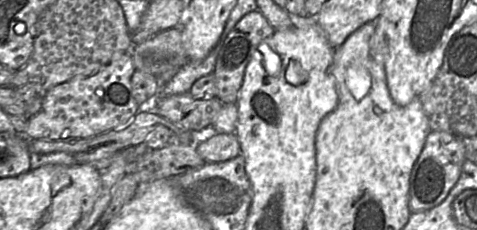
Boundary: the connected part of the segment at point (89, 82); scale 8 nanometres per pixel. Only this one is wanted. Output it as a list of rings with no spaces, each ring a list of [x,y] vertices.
[[[124,51],[116,54],[98,73],[75,77],[43,92],[41,109],[29,118],[24,135],[29,139],[70,141],[97,137],[127,126],[139,112],[139,105],[132,95],[135,70],[131,51]]]

